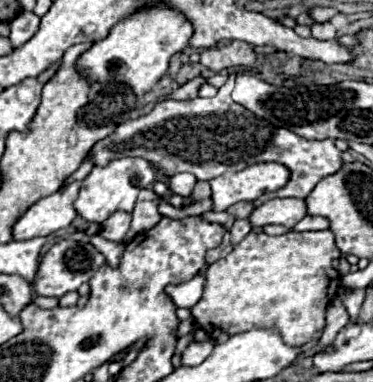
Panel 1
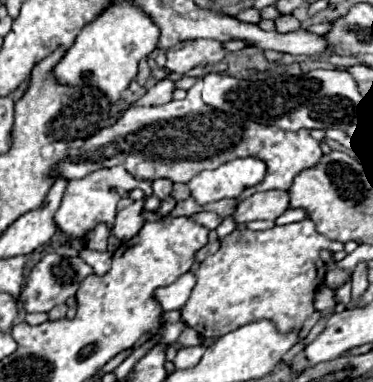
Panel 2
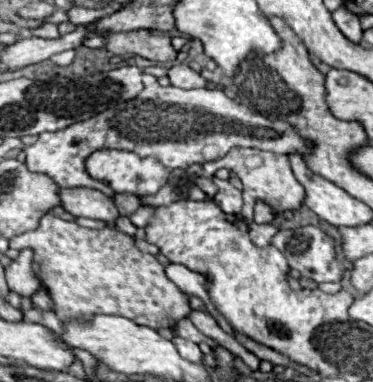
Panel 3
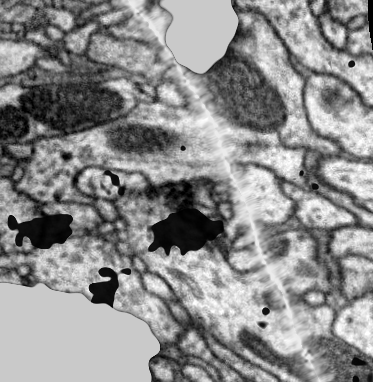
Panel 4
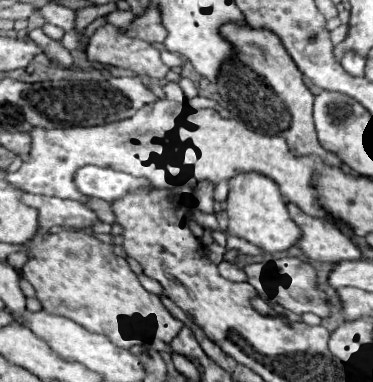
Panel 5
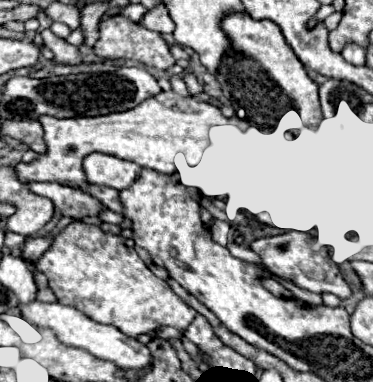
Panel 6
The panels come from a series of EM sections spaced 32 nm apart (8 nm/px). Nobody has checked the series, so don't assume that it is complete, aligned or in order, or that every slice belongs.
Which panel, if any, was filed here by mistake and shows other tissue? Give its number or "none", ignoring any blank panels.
none

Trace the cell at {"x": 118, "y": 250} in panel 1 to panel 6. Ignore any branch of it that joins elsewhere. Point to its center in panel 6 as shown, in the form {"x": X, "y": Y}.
{"x": 240, "y": 251}

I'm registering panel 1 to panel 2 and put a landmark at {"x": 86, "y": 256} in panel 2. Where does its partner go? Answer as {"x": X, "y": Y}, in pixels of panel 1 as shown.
{"x": 102, "y": 245}

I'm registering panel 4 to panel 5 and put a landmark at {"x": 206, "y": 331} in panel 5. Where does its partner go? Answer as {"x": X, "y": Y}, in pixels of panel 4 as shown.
{"x": 216, "y": 334}

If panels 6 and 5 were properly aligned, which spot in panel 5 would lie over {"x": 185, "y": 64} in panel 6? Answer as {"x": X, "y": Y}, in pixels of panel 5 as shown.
{"x": 179, "y": 71}

